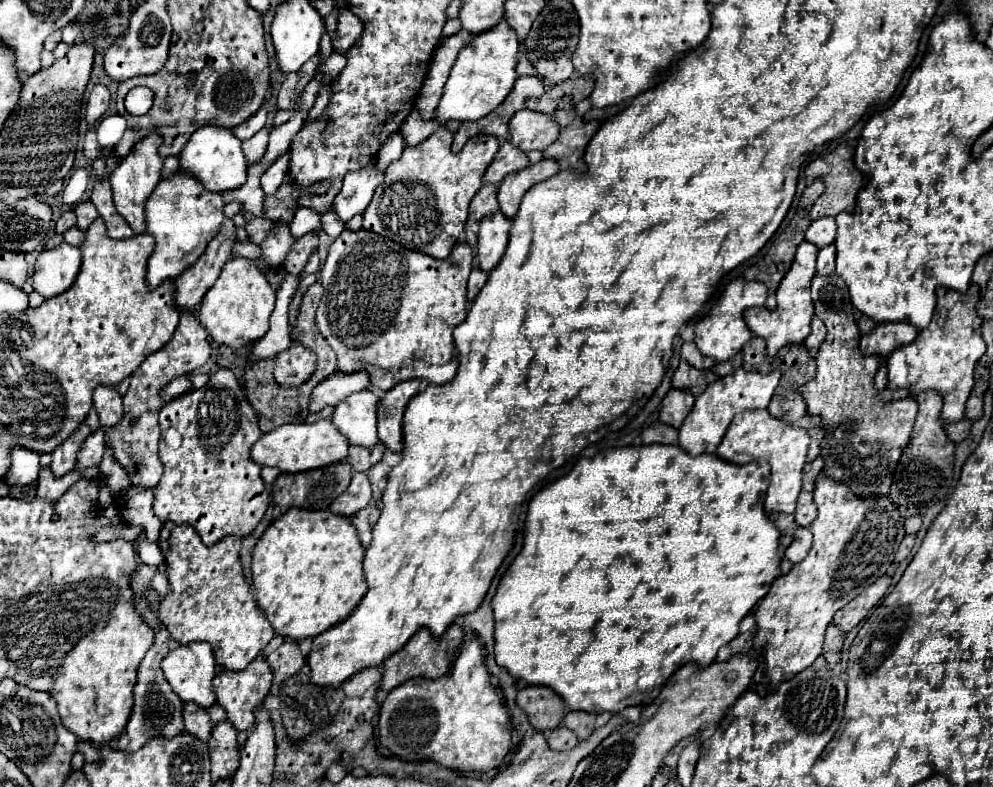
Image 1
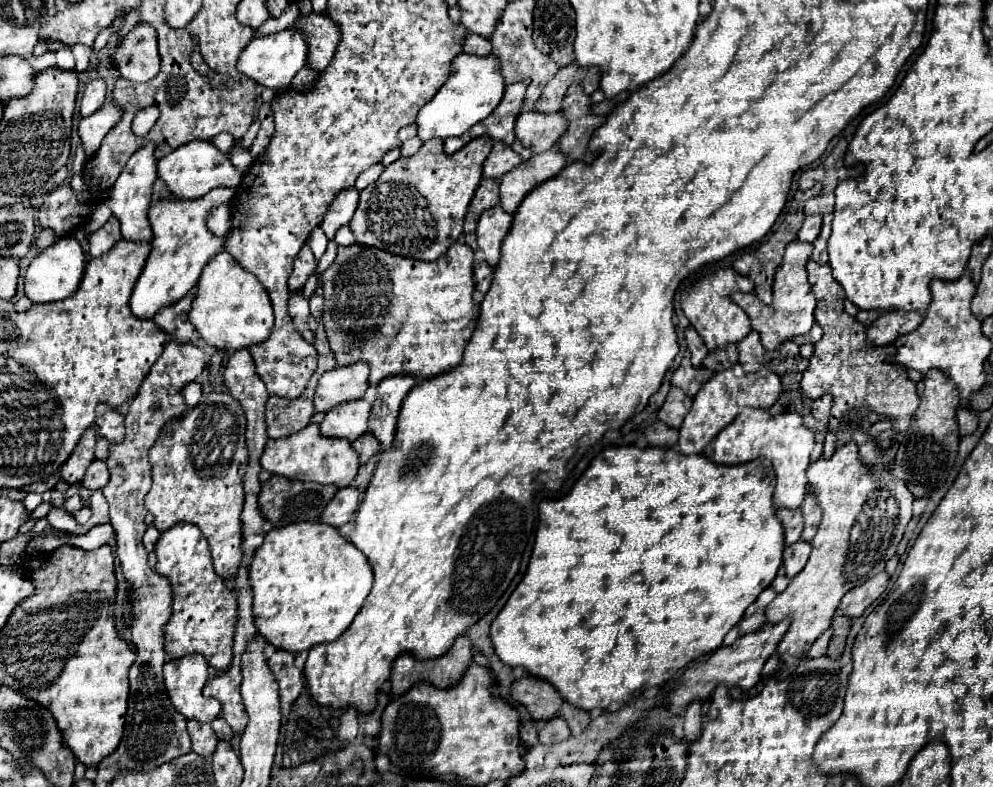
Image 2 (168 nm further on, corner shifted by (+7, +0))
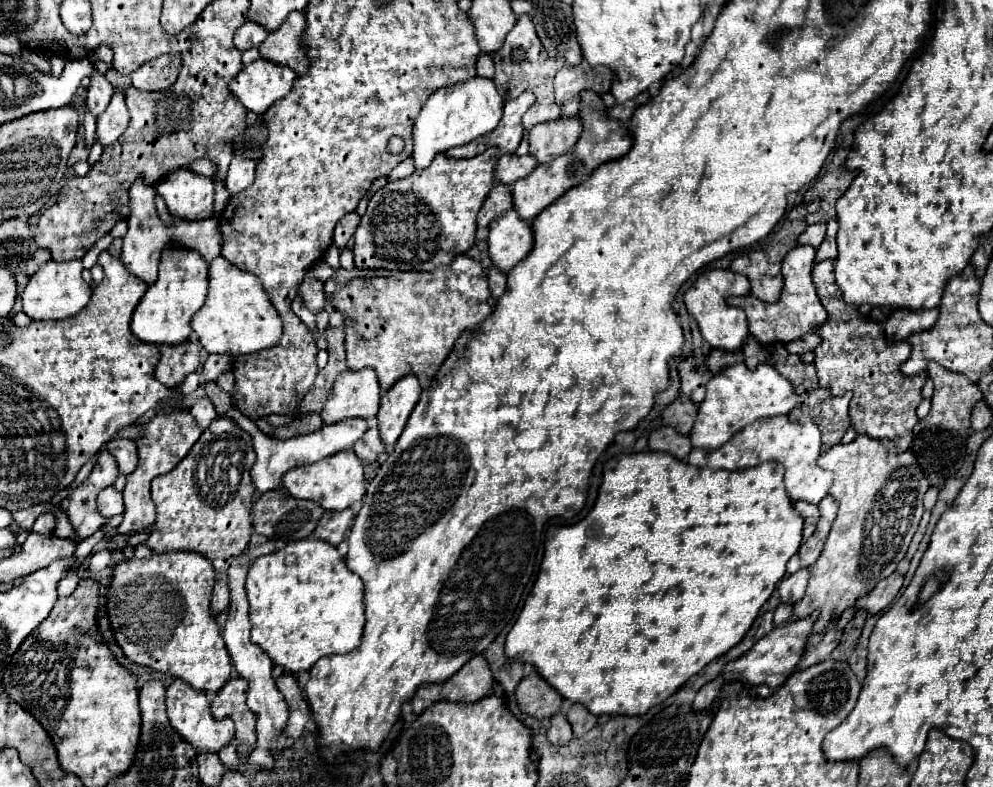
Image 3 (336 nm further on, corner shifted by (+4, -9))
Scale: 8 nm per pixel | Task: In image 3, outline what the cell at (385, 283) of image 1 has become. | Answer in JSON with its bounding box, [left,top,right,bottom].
[327,253,493,391]

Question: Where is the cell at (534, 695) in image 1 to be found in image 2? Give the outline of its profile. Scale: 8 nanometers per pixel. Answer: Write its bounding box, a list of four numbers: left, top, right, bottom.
[512,676,562,722]

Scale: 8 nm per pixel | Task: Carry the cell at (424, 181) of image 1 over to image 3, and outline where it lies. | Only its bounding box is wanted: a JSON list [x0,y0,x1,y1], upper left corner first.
[353,147,499,271]

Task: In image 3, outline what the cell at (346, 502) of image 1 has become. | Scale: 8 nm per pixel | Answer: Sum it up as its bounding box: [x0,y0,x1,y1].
[315,509,353,545]

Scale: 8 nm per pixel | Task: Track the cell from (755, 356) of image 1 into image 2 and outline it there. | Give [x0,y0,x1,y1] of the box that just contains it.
[738,332,764,372]

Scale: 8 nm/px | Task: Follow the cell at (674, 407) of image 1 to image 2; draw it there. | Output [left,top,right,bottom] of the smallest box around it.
[658,388,692,428]

